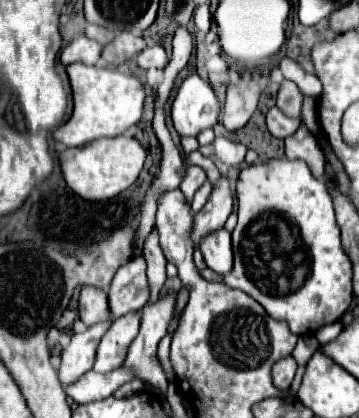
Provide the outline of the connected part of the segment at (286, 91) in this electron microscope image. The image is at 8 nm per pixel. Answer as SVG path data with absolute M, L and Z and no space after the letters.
M283 80L281 88L279 88L279 96L277 96L277 106L285 114L299 118L301 102L303 102L303 94L301 94L299 86L295 82L291 82L291 80Z

